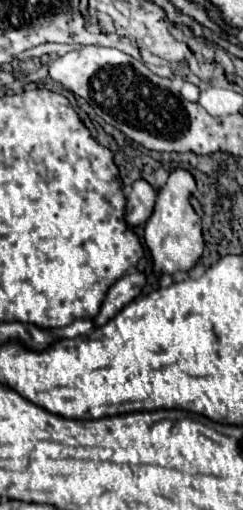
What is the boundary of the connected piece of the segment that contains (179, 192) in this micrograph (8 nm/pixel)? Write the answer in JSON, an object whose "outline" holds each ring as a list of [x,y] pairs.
{"outline":[[[187,170],[171,172],[165,188],[157,196],[153,216],[145,224],[145,244],[153,258],[155,276],[163,274],[173,276],[177,272],[189,272],[203,256],[205,240],[203,240],[201,218],[195,214],[193,206],[189,204],[189,194],[193,192],[193,186],[195,186],[193,176]]]}

